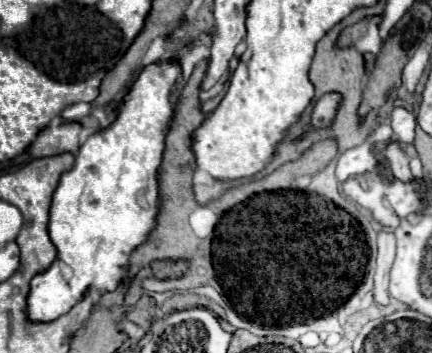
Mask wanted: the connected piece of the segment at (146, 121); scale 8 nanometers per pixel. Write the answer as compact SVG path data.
M177 63L147 65L117 111L117 119L105 131L89 135L87 141L79 147L73 169L61 175L49 215L49 235L59 255L45 273L33 277L31 281L29 297L33 297L33 301L29 305L29 317L33 321L53 321L67 313L77 301L83 299L83 293L89 287L95 287L99 293L113 291L127 271L131 251L139 247L155 227L155 215L159 211L157 169L165 147L165 135L173 117L169 93L177 75Z

